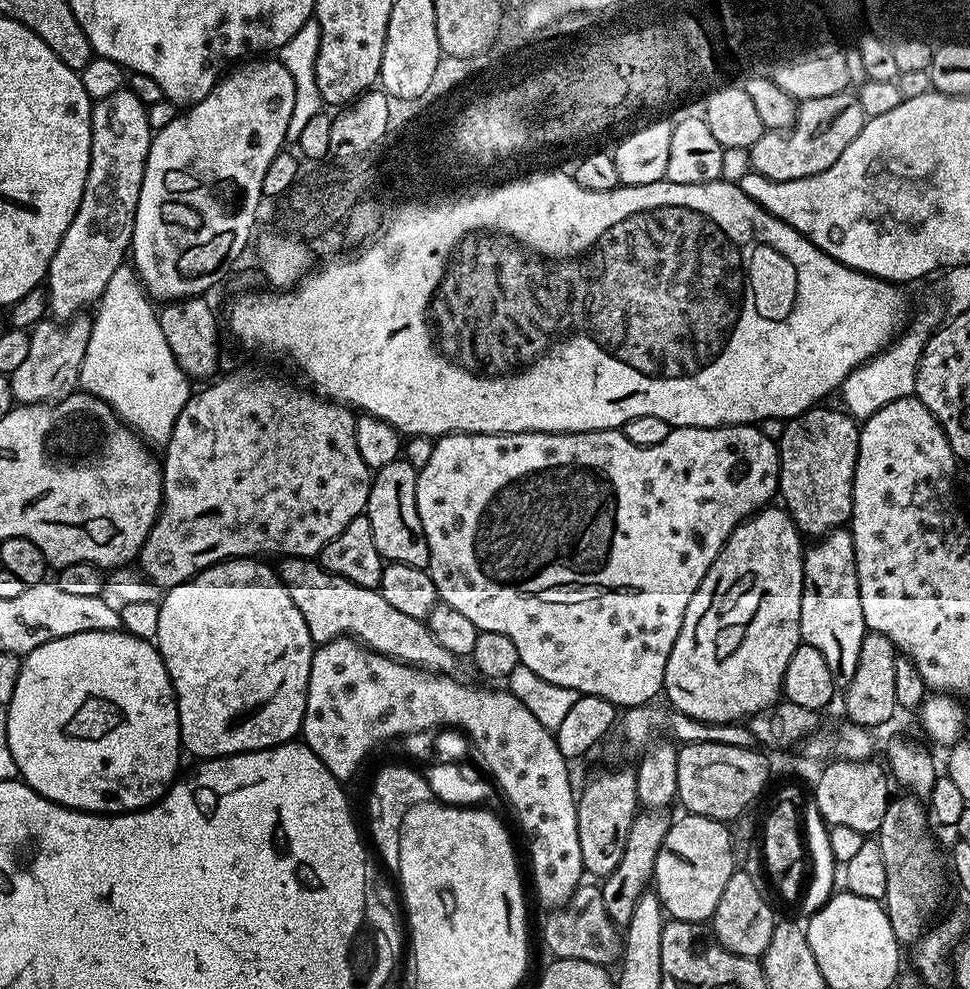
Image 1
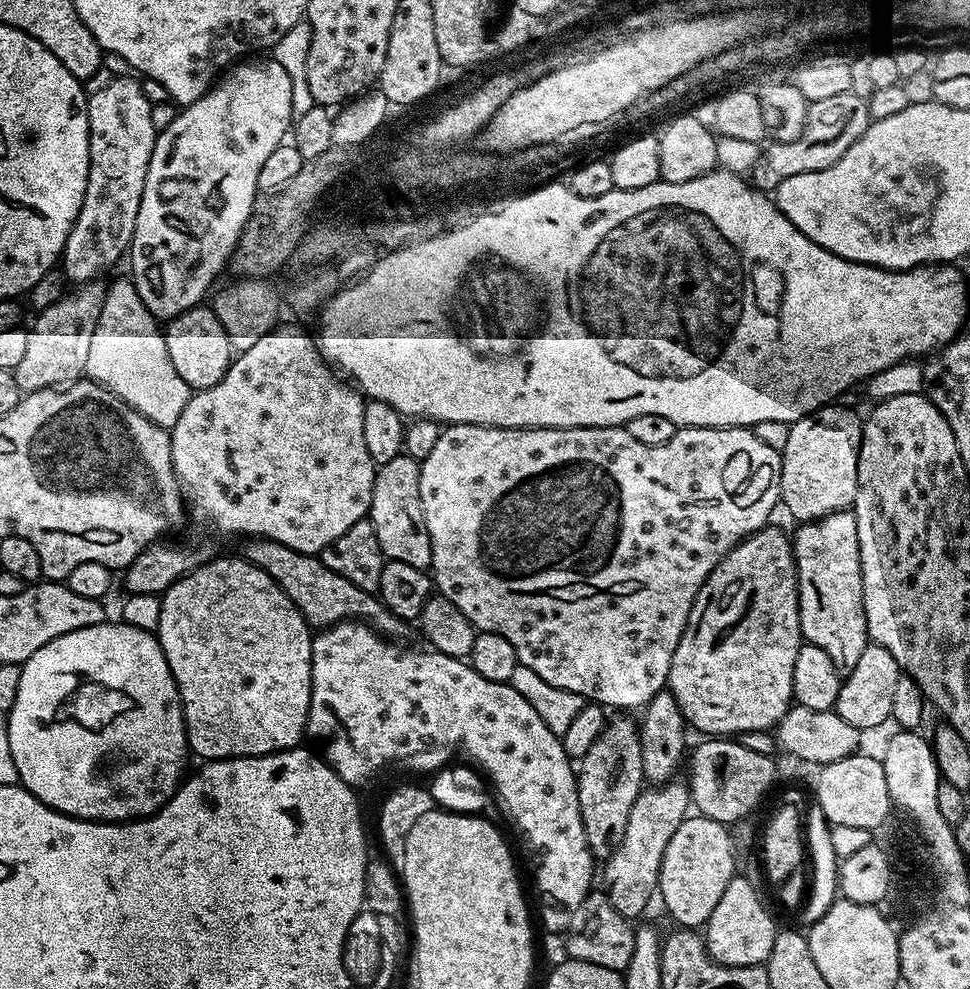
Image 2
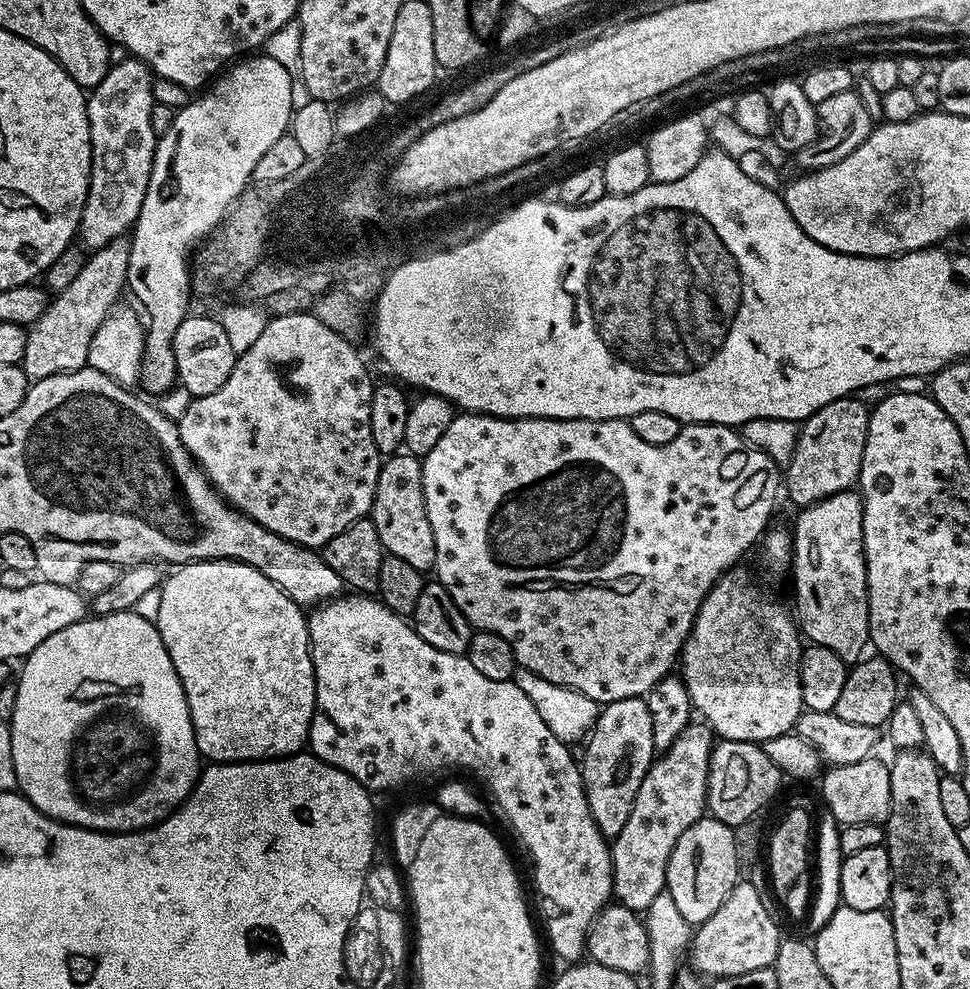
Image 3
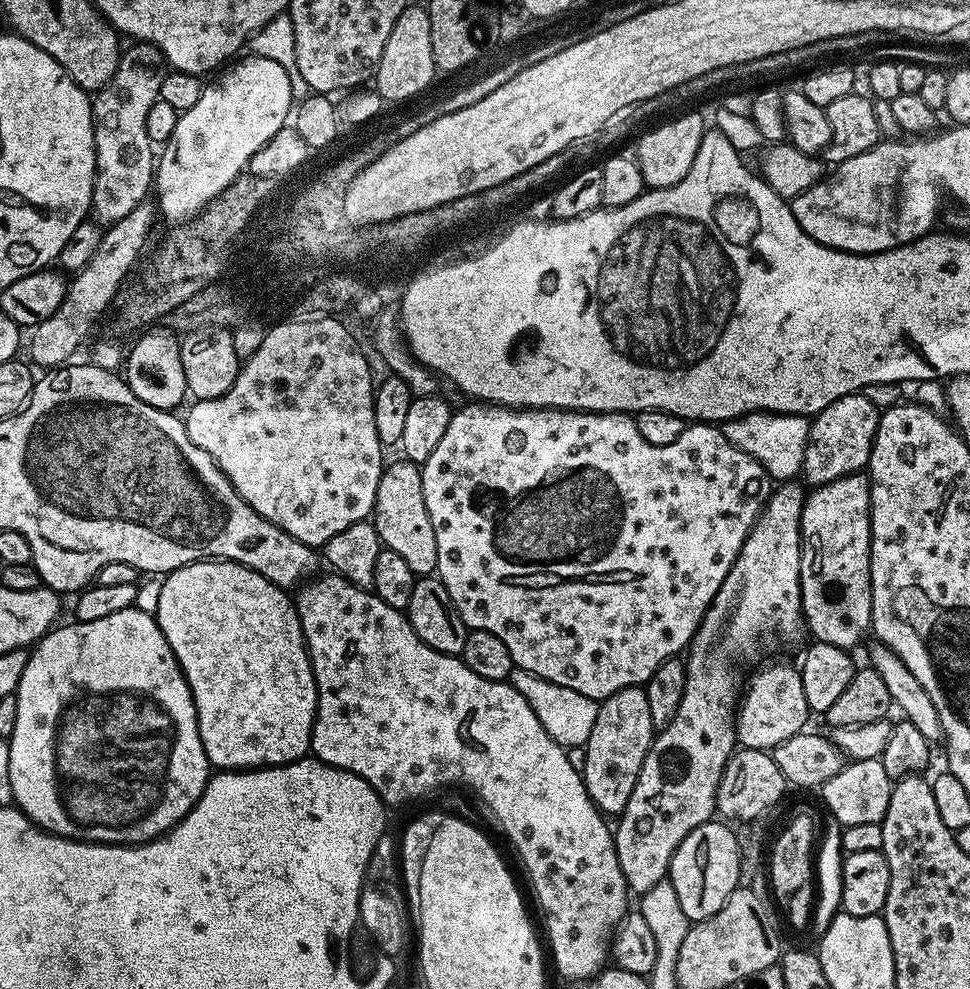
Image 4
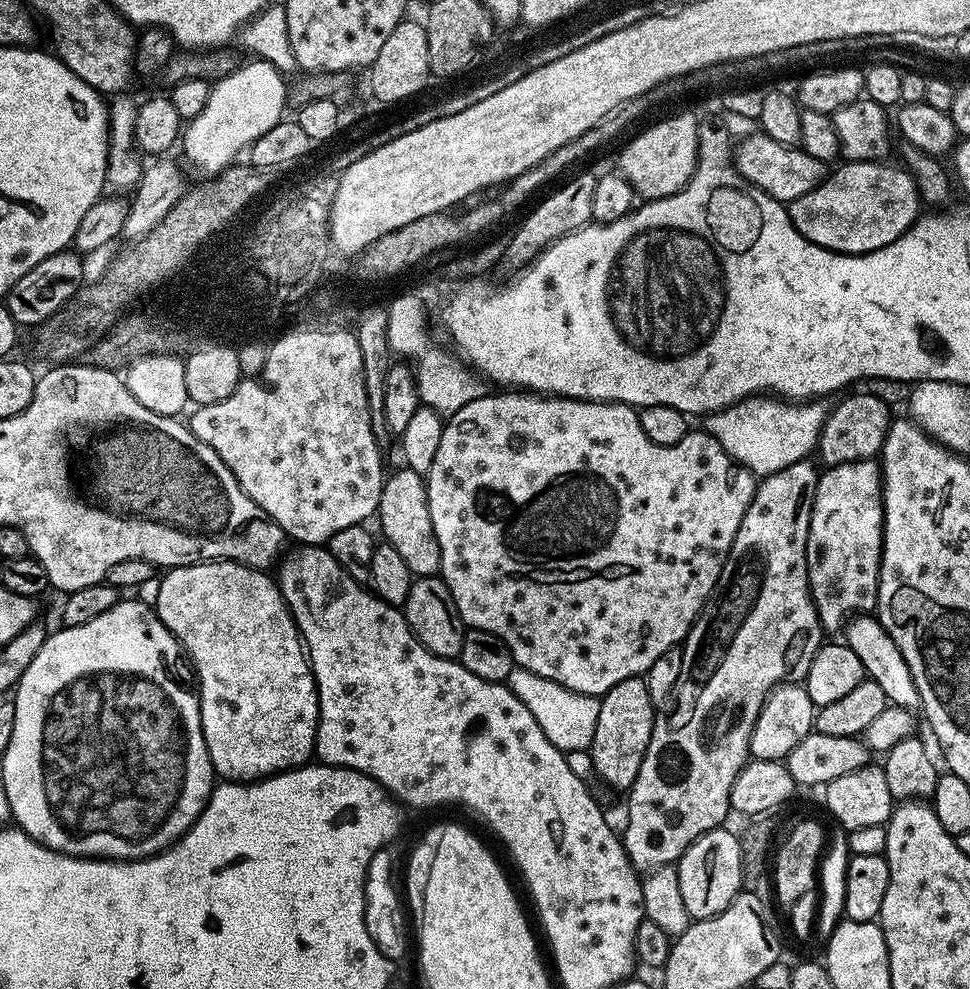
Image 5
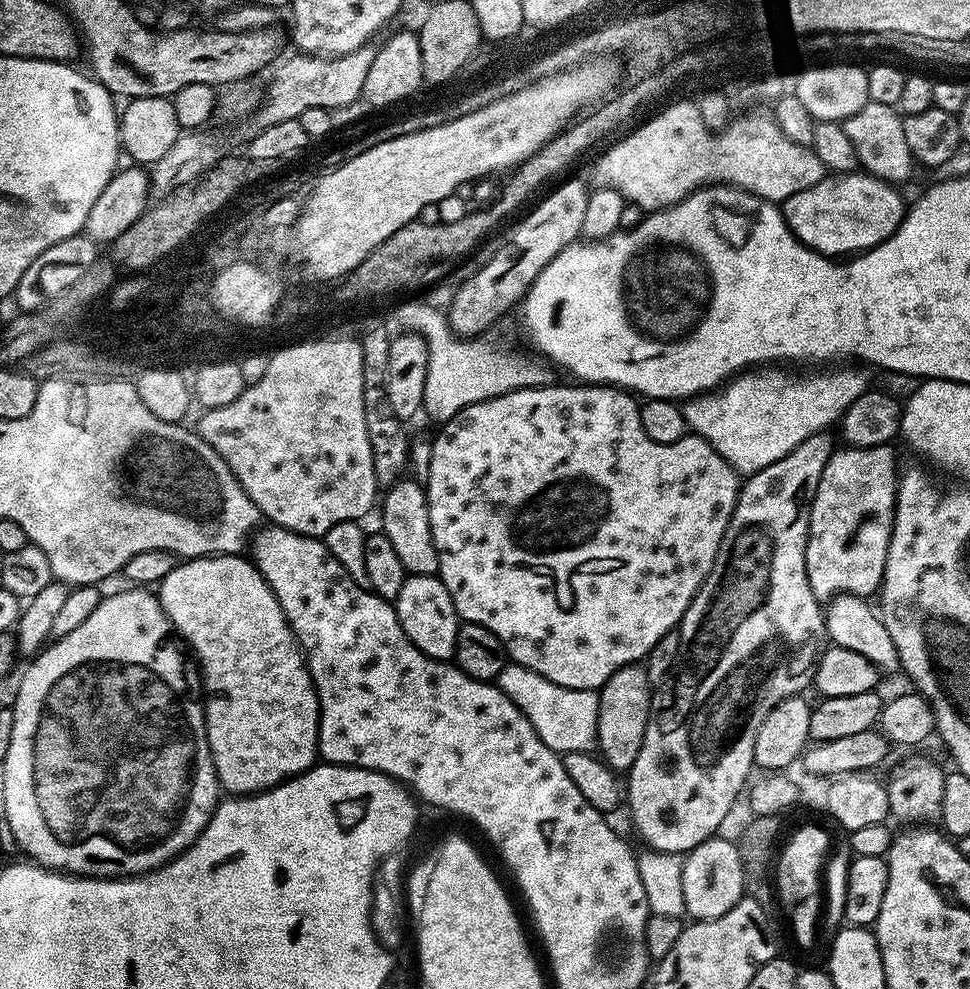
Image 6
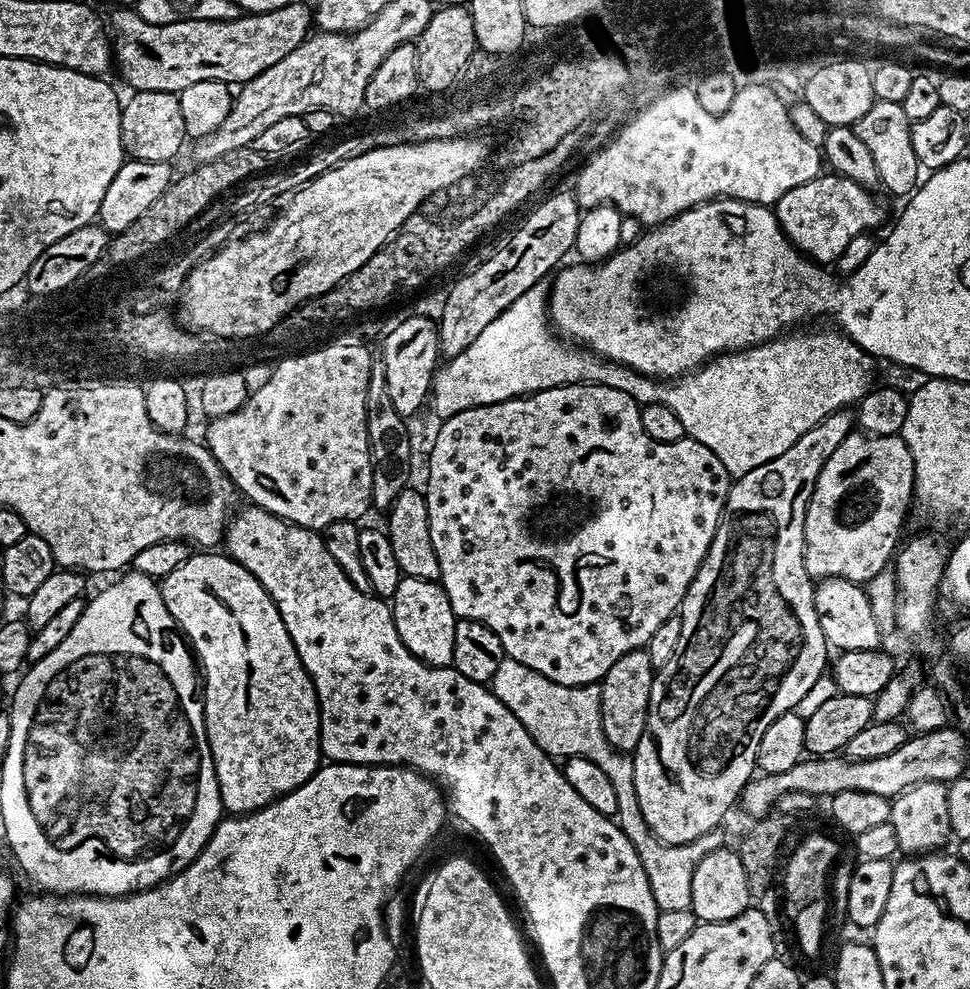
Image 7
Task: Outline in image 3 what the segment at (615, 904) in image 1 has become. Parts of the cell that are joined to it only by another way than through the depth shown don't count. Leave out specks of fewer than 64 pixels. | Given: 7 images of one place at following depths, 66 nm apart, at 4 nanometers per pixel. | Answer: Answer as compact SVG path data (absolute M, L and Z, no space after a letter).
M692 722L674 738L669 748L653 759L642 786L634 798L634 810L622 826L622 834L611 841L612 886L619 903L643 913L666 890L668 859L682 834L705 815L708 768L714 747L714 733L707 723Z

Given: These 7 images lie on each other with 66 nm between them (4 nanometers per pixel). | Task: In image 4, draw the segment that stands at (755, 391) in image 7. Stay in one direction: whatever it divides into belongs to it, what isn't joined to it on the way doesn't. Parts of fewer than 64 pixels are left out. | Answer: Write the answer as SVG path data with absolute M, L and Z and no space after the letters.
M749 412L736 420L727 421L722 431L728 443L738 446L739 452L750 454L752 460L762 462L769 476L776 482L788 482L801 475L808 441L807 416L780 416L776 412Z

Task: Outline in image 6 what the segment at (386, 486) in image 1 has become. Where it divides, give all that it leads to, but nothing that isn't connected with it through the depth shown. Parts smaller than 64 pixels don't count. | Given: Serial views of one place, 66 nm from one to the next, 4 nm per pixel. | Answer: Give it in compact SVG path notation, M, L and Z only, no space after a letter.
M403 478L383 493L380 508L380 520L384 523L382 535L390 538L405 573L413 576L435 576L440 570L440 555L434 546L430 530L430 510L425 485L416 480Z

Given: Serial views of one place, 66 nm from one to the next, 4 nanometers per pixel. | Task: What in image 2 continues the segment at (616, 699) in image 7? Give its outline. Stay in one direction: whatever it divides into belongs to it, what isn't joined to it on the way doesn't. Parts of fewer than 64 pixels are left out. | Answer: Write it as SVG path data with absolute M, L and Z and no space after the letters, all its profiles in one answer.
M616 714L612 721L601 730L596 736L596 741L589 746L584 752L584 757L581 758L580 764L578 760L578 771L576 774L576 789L578 790L578 806L582 814L582 824L586 830L586 840L592 851L592 855L597 861L606 862L618 850L618 846L622 846L622 837L626 834L626 822L630 822L630 810L634 810L634 802L639 798L641 792L645 791L646 781L644 779L644 771L642 770L642 742L640 741L640 729L635 719L631 720L631 715Z

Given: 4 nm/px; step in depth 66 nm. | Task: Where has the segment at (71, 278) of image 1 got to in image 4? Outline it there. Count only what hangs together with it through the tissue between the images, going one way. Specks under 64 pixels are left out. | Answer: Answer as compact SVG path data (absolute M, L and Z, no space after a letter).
M132 42L129 45L129 48L127 45L121 51L116 73L110 78L110 82L103 84L99 92L91 97L96 177L90 212L104 226L117 224L119 220L126 218L126 214L130 214L130 210L134 210L134 206L145 203L154 184L154 145L150 134L146 134L146 118L150 114L150 106L154 106L154 102L160 98L166 65L164 56L154 45L143 42Z

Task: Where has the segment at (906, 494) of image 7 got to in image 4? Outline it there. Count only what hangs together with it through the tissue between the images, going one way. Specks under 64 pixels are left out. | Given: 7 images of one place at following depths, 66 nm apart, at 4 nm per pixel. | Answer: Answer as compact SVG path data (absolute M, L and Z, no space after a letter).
M867 475L843 476L829 484L813 487L807 493L800 519L800 585L802 610L813 641L855 649L855 644L872 627L872 575L870 574L870 486Z

